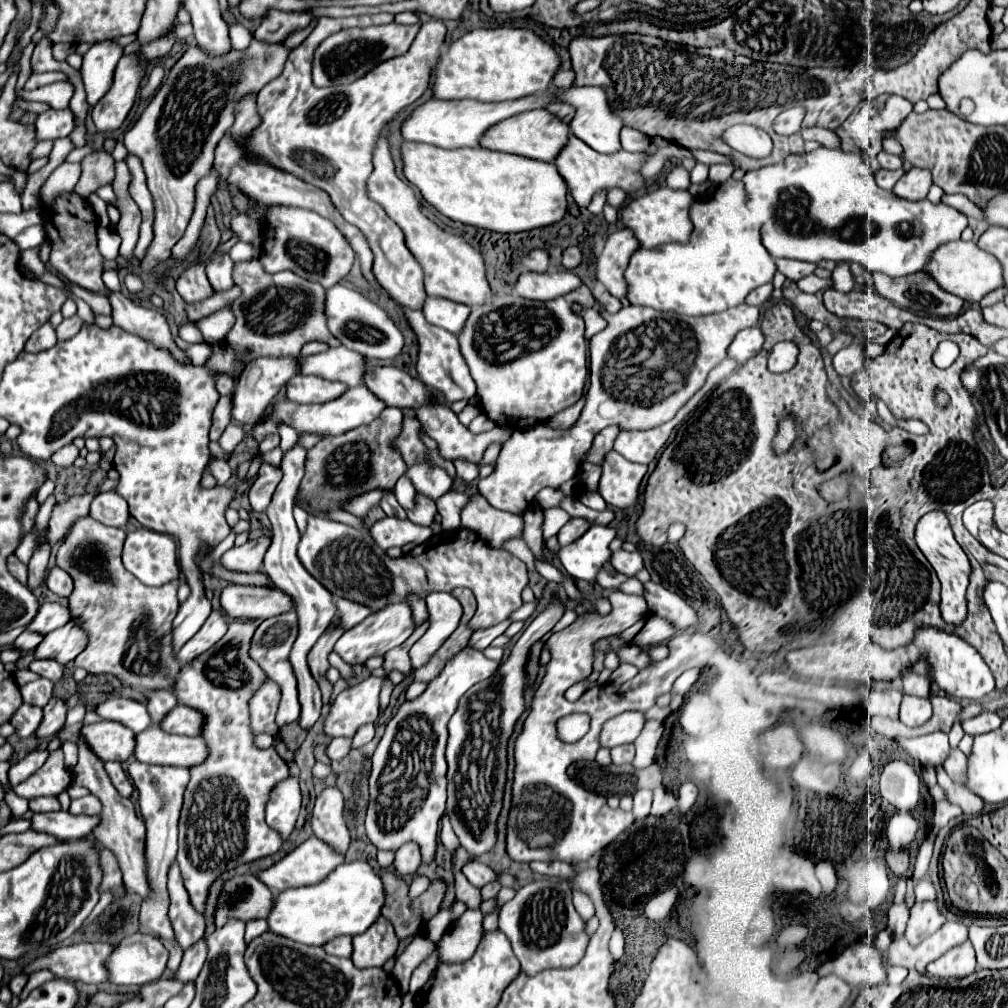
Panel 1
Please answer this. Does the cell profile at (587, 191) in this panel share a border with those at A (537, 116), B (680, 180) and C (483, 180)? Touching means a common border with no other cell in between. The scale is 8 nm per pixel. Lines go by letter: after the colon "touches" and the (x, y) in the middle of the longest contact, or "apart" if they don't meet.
A: touches (562, 149)
B: apart
C: touches (562, 177)

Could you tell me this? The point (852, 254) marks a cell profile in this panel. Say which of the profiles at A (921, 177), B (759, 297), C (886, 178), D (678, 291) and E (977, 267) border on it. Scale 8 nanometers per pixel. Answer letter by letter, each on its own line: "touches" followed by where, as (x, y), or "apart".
A: touches (907, 199)
B: apart
C: touches (878, 185)
D: touches (758, 218)
E: touches (939, 248)

